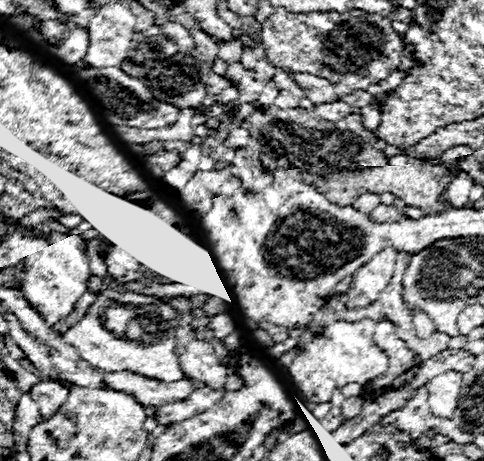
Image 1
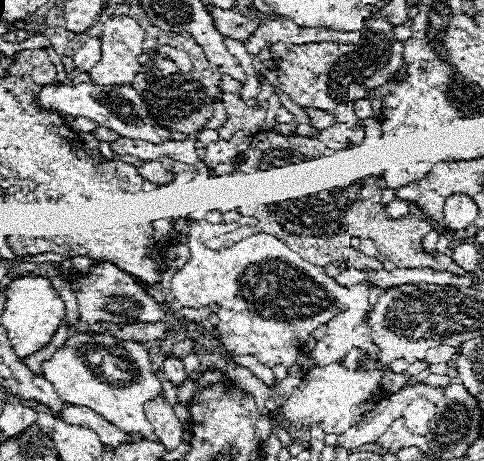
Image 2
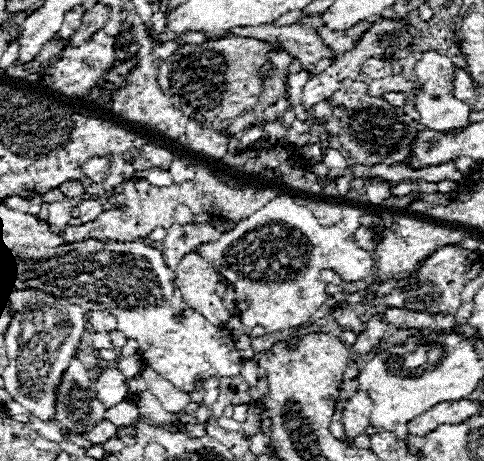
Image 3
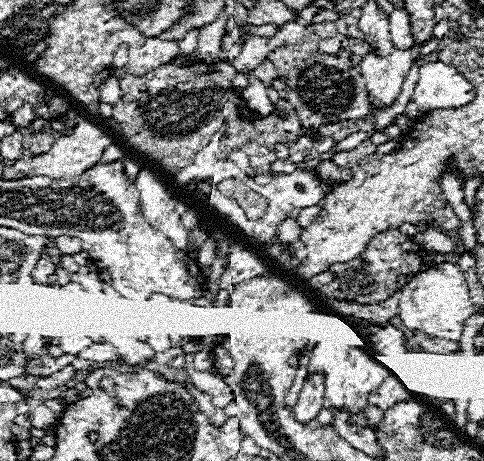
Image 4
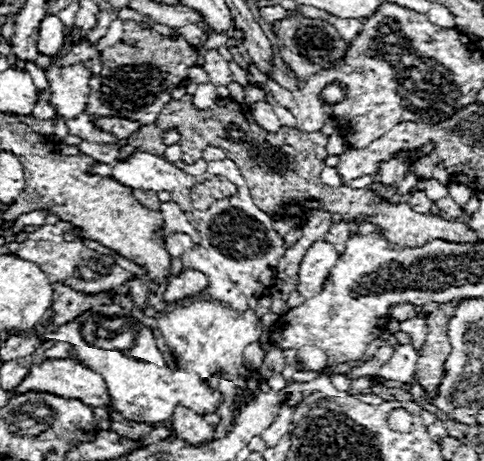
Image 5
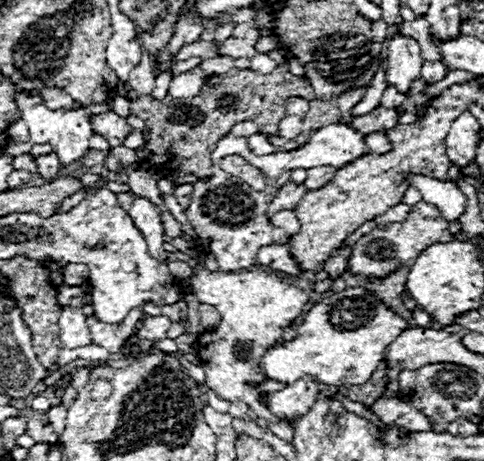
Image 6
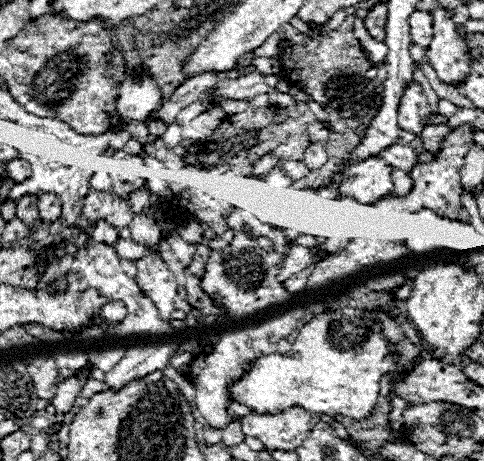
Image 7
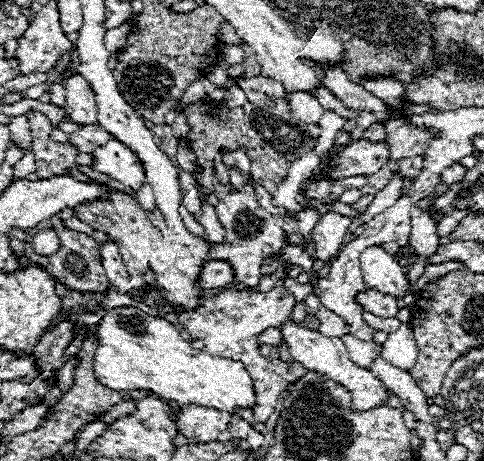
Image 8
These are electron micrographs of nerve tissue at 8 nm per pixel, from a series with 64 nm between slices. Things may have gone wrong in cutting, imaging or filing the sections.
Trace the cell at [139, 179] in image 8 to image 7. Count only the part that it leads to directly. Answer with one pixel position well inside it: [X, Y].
[368, 182]

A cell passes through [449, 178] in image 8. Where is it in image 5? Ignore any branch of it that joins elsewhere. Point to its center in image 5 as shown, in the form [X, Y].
[417, 200]

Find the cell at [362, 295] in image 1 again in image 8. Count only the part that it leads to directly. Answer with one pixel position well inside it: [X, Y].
[329, 236]

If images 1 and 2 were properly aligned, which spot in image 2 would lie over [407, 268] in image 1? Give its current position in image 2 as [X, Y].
[380, 307]

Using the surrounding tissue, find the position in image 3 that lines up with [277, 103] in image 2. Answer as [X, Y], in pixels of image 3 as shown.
[276, 113]

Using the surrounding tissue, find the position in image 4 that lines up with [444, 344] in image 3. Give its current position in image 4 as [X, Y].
[378, 325]

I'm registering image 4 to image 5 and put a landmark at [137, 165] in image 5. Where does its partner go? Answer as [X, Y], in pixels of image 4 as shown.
[318, 178]

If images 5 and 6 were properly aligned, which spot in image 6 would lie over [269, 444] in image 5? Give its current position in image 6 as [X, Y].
[222, 406]

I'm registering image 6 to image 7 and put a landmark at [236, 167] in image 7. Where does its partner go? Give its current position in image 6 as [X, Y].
[217, 133]

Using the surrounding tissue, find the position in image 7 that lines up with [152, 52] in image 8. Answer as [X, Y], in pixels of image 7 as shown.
[342, 69]

